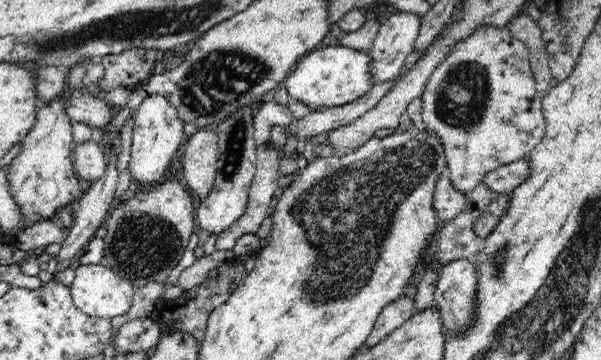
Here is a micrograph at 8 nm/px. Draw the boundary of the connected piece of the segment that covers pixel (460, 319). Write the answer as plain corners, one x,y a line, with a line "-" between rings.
454,259
446,264
438,265
437,277
434,303
440,320
443,321
442,325
445,325
447,329
446,335
464,332
472,324
478,271
473,262

